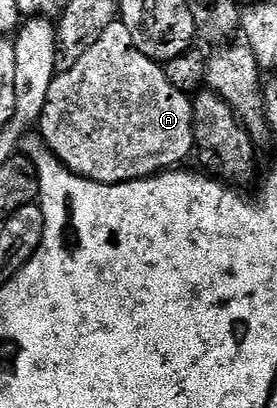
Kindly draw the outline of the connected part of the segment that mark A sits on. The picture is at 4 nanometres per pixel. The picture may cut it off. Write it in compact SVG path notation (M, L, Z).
M119 19L106 27L101 39L82 55L70 71L57 74L46 95L38 131L43 144L72 173L104 185L155 176L183 164L183 160L195 150L191 96L178 91L170 83L159 62L138 51L130 31Z

